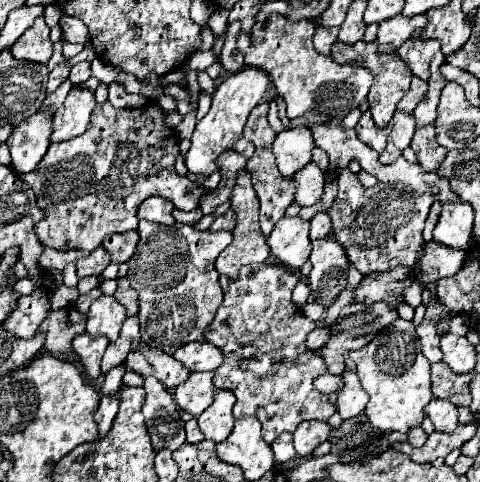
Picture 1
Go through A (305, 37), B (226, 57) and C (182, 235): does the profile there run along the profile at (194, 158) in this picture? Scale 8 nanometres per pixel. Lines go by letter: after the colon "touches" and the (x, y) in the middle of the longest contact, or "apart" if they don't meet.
A: touches (262, 69)
B: touches (237, 71)
C: apart

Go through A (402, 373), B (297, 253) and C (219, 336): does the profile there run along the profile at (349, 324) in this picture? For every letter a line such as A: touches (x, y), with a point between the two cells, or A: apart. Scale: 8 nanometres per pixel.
A: touches (374, 337)
B: apart
C: touches (323, 360)

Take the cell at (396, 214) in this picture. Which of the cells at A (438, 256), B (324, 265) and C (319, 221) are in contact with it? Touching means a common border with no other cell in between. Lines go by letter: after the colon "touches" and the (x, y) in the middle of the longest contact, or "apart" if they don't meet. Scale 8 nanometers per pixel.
A: touches (421, 257)
B: touches (342, 247)
C: touches (330, 222)

